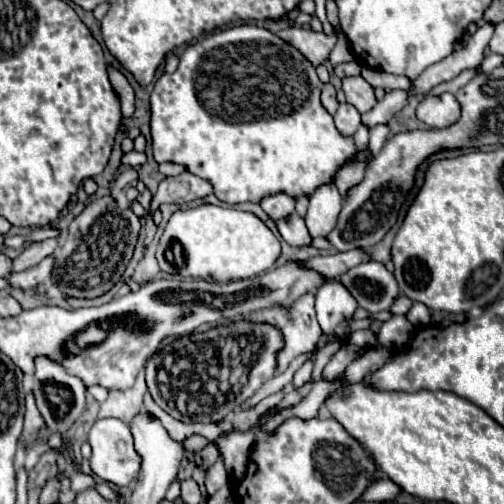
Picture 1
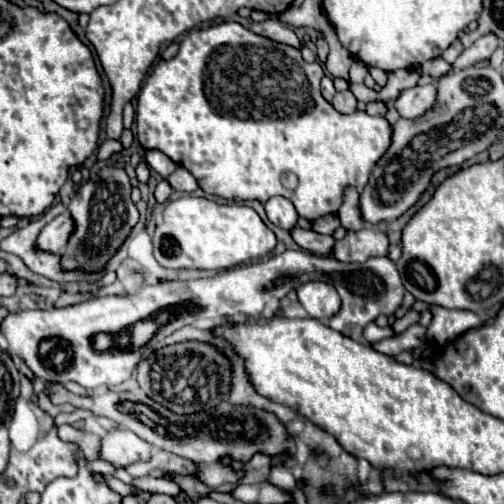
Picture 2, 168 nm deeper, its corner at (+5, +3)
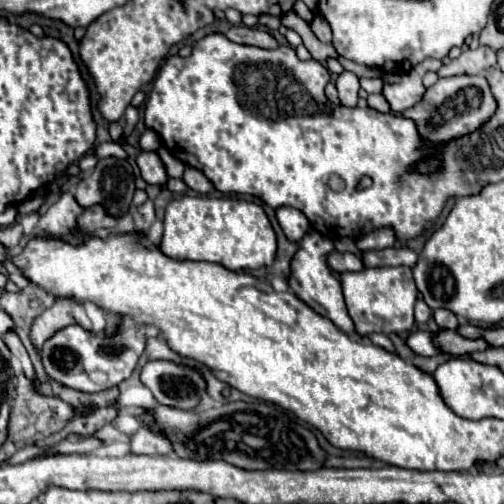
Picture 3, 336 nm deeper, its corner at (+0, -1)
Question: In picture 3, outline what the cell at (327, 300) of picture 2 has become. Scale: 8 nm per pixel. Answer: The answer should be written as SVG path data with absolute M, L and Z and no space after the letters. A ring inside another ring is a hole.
M309 231L303 239L301 239L301 247L297 251L297 255L293 257L293 273L289 277L289 289L293 289L293 293L307 303L311 309L315 309L317 313L321 313L323 317L331 319L341 331L351 333L353 331L353 323L347 315L347 307L343 301L343 291L341 291L341 281L331 273L325 257L327 253L333 251L333 241L325 235L319 235L317 231Z

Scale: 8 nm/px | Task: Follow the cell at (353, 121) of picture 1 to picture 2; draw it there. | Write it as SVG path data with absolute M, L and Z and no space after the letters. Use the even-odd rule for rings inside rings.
M340 91L340 93L336 93L334 99L332 99L332 105L334 105L336 111L342 111L342 113L354 113L358 109L358 101L352 95L352 91Z

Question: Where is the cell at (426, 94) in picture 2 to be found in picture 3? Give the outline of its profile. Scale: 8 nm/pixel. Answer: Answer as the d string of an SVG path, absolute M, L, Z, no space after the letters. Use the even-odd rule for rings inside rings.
M421 65L409 73L403 75L403 81L397 83L397 85L387 85L383 89L383 95L385 99L389 101L393 113L403 113L405 109L411 109L415 107L415 103L419 103L419 99L423 99L423 75L425 71L419 71Z

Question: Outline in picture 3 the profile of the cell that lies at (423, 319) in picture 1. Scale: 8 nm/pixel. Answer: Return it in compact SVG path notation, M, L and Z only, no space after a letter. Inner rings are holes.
M435 309L433 319L439 325L439 329L455 329L459 325L457 317L449 309Z

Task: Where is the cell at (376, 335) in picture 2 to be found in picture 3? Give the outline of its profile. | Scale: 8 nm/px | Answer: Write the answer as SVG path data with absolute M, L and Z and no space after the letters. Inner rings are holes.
M413 331L413 333L407 335L405 345L407 345L413 353L417 353L417 355L433 357L433 355L437 355L437 349L433 347L431 339L433 339L433 333L427 333L427 331Z

